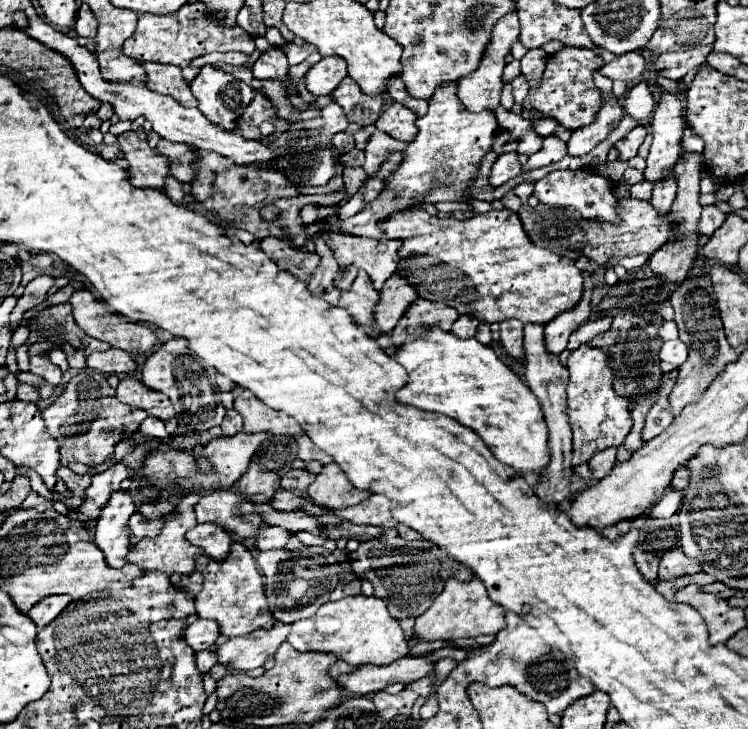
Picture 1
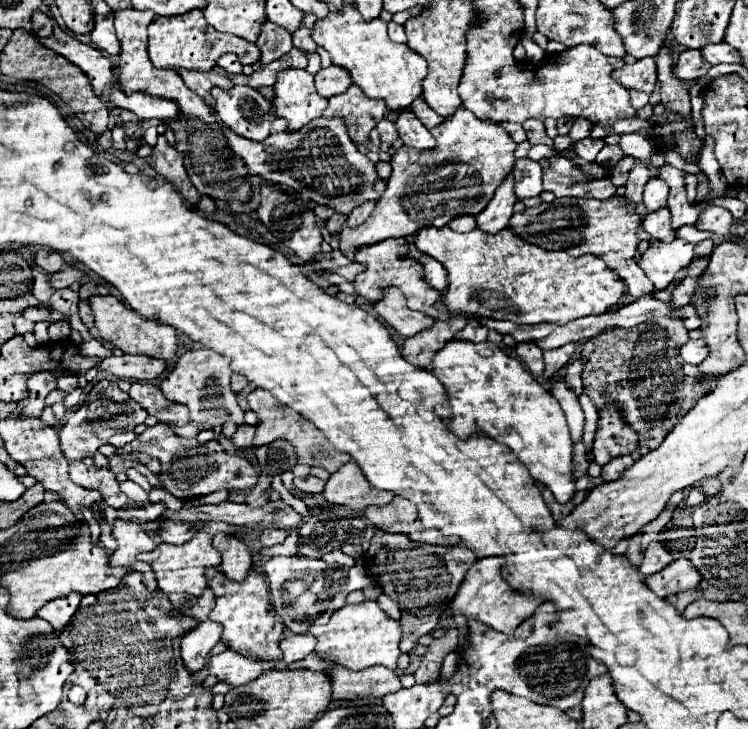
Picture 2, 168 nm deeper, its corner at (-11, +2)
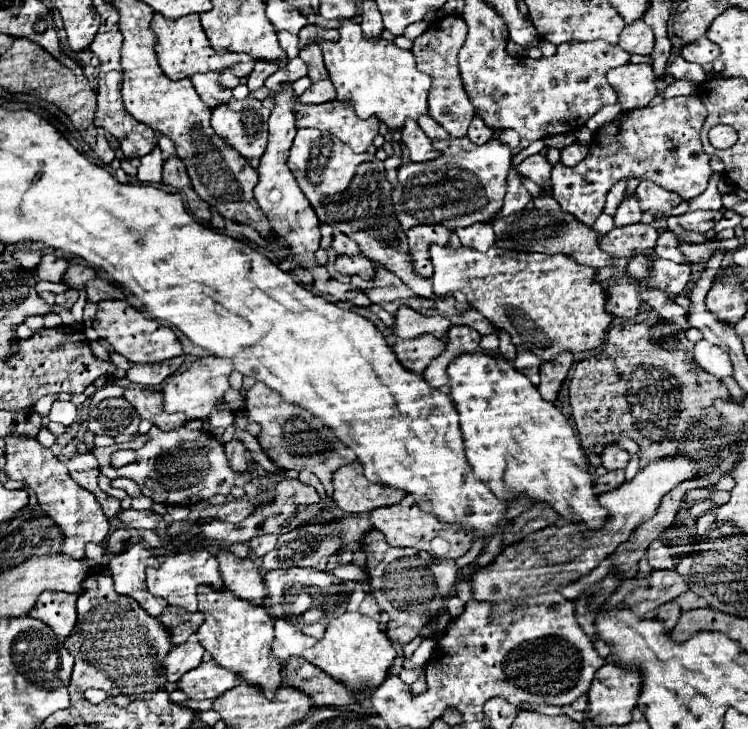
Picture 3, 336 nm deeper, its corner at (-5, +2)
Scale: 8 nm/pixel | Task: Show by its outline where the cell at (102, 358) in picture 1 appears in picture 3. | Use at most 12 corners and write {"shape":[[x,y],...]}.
{"shape":[[185,356],[161,364],[133,364],[127,378],[141,386],[159,386],[175,374]]}

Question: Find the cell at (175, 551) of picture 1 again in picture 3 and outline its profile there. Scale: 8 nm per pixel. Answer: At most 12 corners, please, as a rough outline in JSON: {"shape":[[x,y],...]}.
{"shape":[[205,548],[147,568],[147,590],[187,612],[197,586],[225,590]]}

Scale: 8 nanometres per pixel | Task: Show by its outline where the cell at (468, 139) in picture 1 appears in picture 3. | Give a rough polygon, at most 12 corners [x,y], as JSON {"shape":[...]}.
{"shape":[[433,140],[431,162],[397,172],[403,230],[491,222],[511,148]]}

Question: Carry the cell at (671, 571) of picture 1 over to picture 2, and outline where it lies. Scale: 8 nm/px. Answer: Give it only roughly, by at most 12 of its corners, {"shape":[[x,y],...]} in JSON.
{"shape":[[687,558],[645,578],[661,598],[697,588],[703,578]]}

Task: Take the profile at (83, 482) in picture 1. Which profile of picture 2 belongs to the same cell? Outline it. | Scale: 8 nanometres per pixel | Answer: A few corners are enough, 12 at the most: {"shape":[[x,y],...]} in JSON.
{"shape":[[69,466],[75,484],[101,492],[107,506],[125,508],[127,496],[109,468]]}

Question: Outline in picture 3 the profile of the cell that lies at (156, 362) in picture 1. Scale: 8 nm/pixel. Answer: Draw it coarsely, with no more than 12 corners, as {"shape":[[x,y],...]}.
{"shape":[[207,356],[173,374],[165,412],[189,419],[223,402],[233,362]]}

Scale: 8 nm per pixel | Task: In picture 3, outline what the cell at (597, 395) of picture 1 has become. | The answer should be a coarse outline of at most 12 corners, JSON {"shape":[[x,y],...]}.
{"shape":[[605,446],[601,454],[607,470],[625,470],[629,452],[615,446]]}

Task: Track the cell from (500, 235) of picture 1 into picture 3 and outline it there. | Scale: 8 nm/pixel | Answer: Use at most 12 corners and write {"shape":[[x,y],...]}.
{"shape":[[431,246],[461,290],[543,362],[599,348],[613,316],[565,254]]}

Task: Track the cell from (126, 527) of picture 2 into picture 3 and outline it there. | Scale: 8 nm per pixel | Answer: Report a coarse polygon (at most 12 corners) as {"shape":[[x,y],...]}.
{"shape":[[143,544],[107,566],[117,594],[131,596],[153,618],[167,602],[151,596],[145,570],[161,558]]}

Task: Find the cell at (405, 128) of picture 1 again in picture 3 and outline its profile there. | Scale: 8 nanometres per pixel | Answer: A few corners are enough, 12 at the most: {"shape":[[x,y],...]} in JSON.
{"shape":[[415,120],[401,130],[413,162],[441,156]]}

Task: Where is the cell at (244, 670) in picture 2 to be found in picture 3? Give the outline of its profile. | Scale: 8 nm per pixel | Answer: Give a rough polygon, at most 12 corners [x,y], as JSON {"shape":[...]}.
{"shape":[[205,662],[177,682],[191,700],[215,700],[243,680]]}

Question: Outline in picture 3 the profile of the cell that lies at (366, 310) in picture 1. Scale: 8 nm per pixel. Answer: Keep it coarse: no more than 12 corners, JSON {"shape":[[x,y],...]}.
{"shape":[[401,306],[393,332],[399,338],[443,338],[451,322]]}

